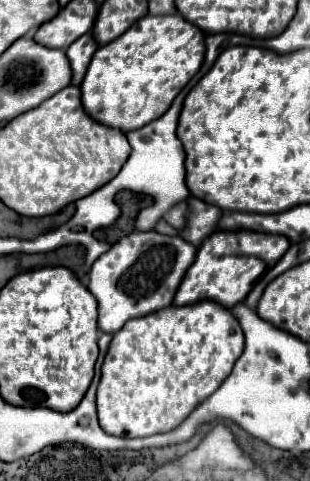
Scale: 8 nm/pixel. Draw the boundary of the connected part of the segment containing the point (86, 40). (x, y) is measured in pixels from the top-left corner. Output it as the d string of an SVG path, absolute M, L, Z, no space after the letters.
M86 33L84 37L80 37L80 41L76 41L76 45L70 45L66 49L66 55L70 59L70 65L72 65L72 85L80 85L84 75L86 75L86 69L88 69L88 63L94 55L94 51L98 49L98 43L96 39L92 37L92 33Z

